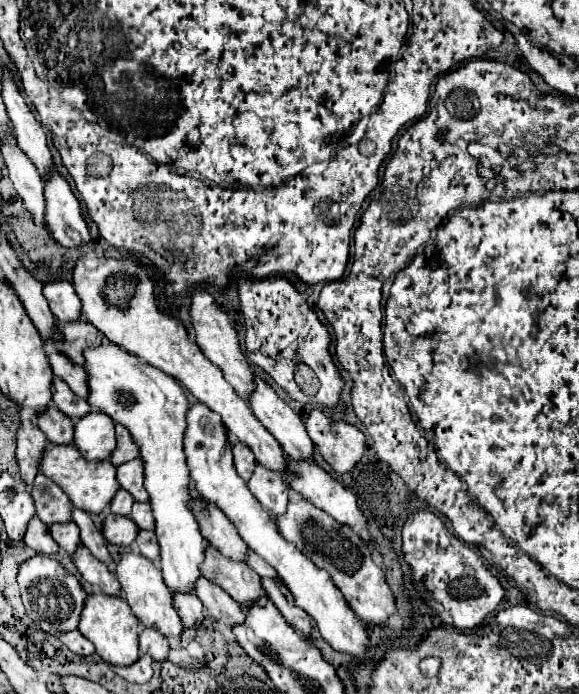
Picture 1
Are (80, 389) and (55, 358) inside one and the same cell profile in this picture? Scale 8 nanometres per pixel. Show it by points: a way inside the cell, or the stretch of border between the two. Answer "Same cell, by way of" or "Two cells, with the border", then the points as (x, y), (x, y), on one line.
Same cell, by way of (65, 374)

